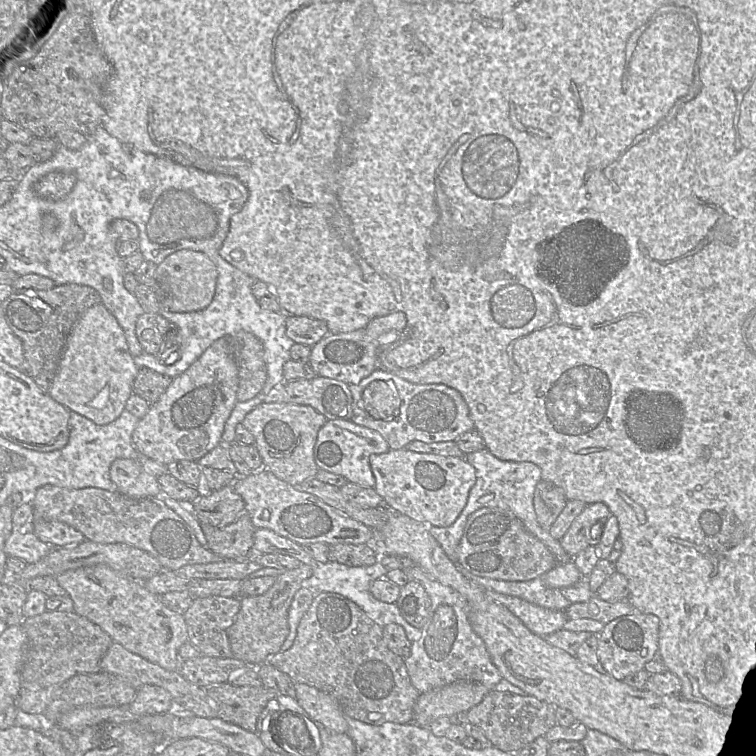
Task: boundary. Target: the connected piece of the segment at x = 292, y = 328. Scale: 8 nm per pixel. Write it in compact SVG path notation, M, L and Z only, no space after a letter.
M289 315L286 319L286 335L294 343L312 347L330 334L326 323L307 316Z

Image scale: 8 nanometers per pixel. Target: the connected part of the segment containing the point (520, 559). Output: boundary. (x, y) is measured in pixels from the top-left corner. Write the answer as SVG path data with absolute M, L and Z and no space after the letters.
M485 507L468 517L457 548L458 565L471 574L503 581L529 581L556 565L555 556L511 511Z

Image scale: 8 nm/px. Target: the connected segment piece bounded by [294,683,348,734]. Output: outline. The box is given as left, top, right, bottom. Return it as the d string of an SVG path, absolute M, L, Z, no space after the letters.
M295 683L294 688L296 700L309 718L329 731L346 733L347 717L332 695L303 683Z

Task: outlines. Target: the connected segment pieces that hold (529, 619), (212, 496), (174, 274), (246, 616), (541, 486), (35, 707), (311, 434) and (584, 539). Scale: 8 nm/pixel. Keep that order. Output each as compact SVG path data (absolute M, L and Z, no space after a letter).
M486 590L494 602L508 608L533 633L545 637L563 629L568 618L564 611L547 609L518 597Z
M231 485L200 496L193 507L195 518L200 524L216 528L232 524L245 513L244 501Z
M179 250L157 266L154 289L159 293L161 309L170 312L194 312L205 309L212 301L218 271L214 263L202 252Z
M300 564L292 570L282 571L272 587L263 595L241 597L240 609L233 624L227 629L227 637L234 659L241 660L248 666L259 666L269 657L281 652L281 647L288 636L288 611L296 592L303 586L303 581L313 573L310 565Z
M540 481L534 492L537 521L546 530L555 522L568 500L563 490L548 481Z
M45 611L21 622L27 637L16 707L43 714L62 685L78 674L100 672L100 662L112 645L111 637L98 625L72 612Z
M262 403L245 416L242 424L255 438L263 468L296 487L316 478L319 468L314 461L314 446L318 432L326 422L325 416L308 405Z
M602 502L587 505L560 539L564 551L574 558L582 550L598 544L611 514L608 506Z

